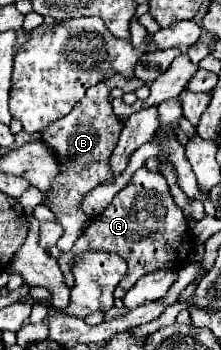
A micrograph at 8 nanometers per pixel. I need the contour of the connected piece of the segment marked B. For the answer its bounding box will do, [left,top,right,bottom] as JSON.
[42,73,144,251]

